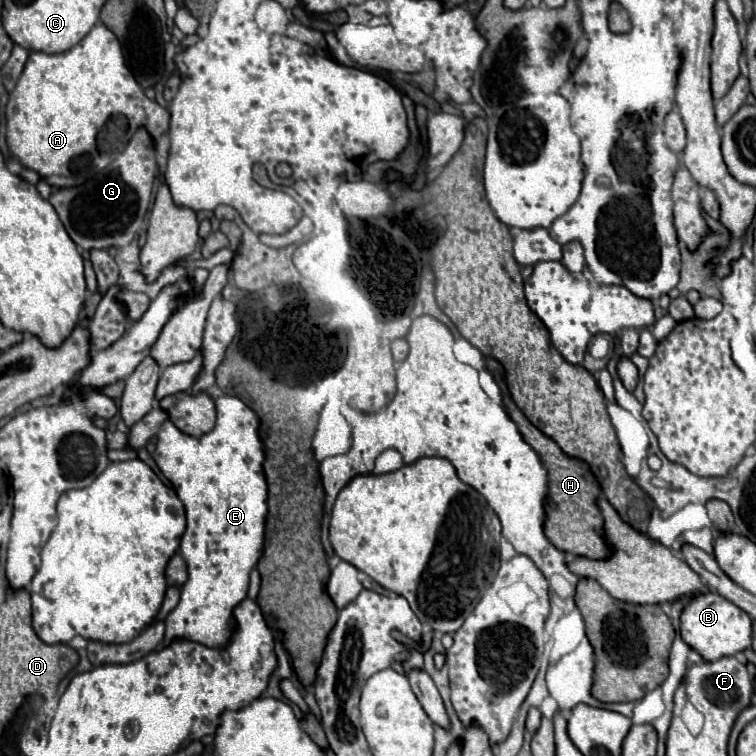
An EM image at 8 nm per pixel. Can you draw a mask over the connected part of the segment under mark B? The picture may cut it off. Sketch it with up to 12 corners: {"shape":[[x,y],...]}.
{"shape":[[710,591],[688,601],[680,635],[704,661],[752,645],[746,611]]}

